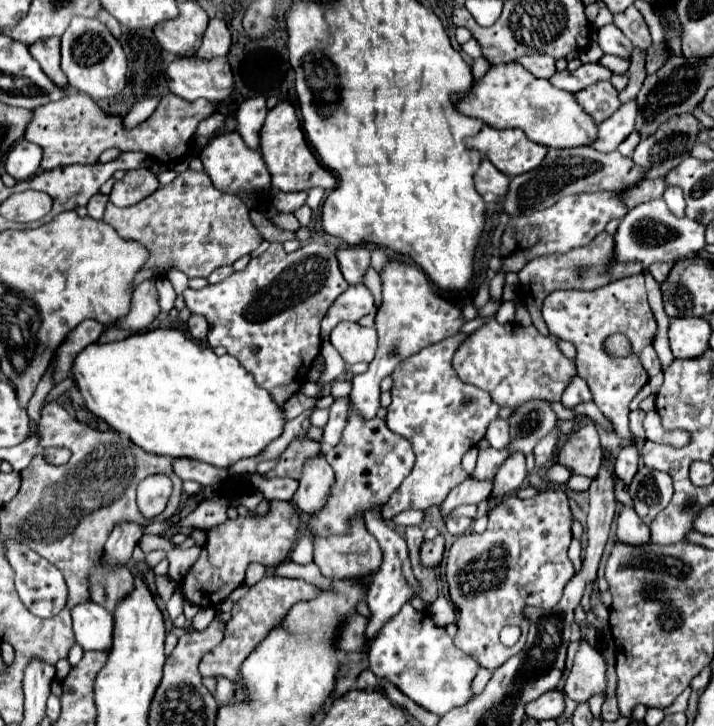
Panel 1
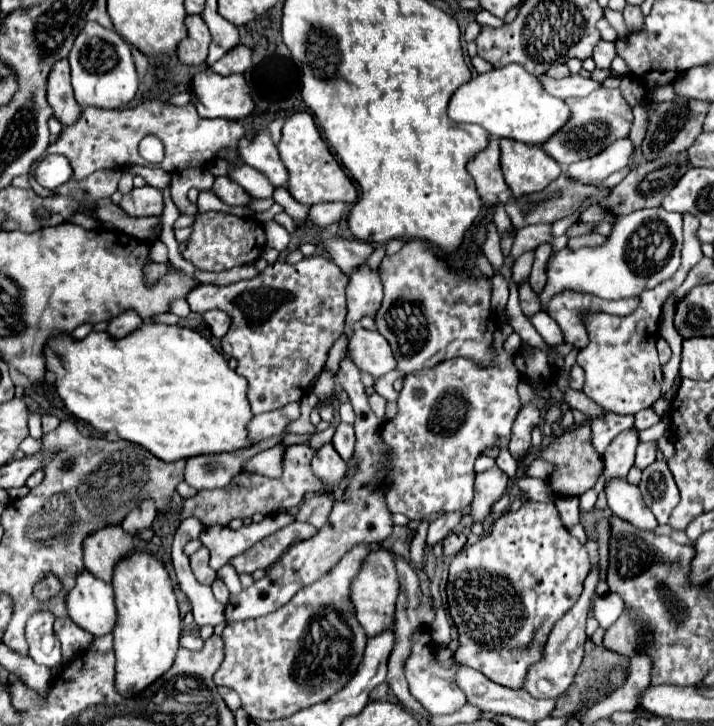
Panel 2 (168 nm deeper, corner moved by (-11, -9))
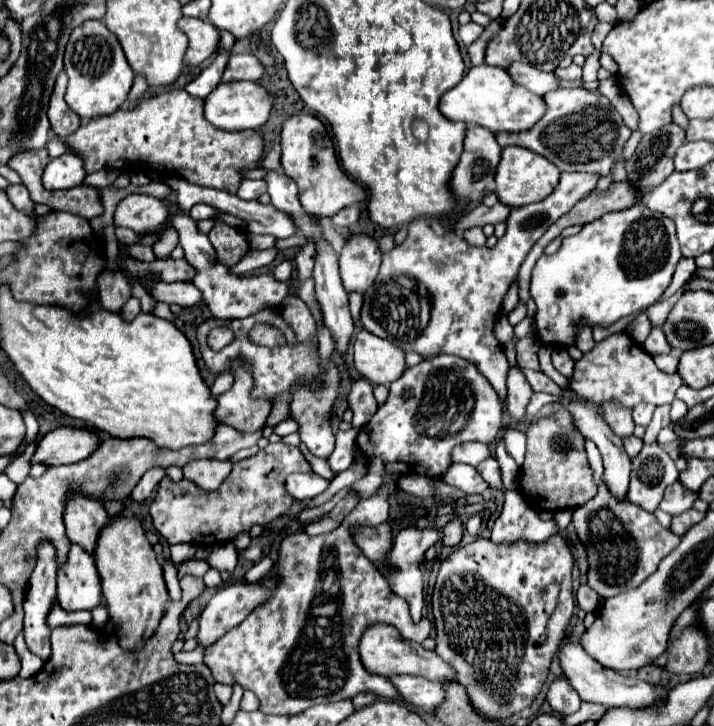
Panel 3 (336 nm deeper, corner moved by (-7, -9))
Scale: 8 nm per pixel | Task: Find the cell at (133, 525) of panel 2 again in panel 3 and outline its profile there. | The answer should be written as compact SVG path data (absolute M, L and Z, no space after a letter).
M149 470L143 478L141 478L141 482L135 486L135 490L133 490L133 500L135 502L145 502L149 496L151 496L151 492L155 490L155 486L161 482L161 478L165 476L165 470Z

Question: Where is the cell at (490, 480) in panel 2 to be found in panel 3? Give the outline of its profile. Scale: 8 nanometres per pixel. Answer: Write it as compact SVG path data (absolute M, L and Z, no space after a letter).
M451 464L451 470L447 472L447 478L443 478L443 482L459 488L465 494L483 494L489 488L483 476L467 464Z

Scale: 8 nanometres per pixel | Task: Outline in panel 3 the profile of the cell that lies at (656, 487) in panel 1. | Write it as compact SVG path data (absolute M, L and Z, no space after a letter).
M659 444L643 446L631 464L629 500L647 512L655 512L663 500L665 488L679 478L679 470Z

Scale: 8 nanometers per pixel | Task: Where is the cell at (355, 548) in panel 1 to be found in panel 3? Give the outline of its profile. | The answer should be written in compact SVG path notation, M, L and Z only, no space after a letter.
M375 622L363 632L363 638L359 644L359 654L361 654L361 662L363 662L363 666L367 666L367 670L371 670L373 674L387 676L387 678L391 678L395 674L417 674L417 676L423 676L423 678L435 680L435 682L455 682L457 680L455 670L447 662L443 662L435 654L435 650L427 650L419 642L405 640L395 626L389 626L385 622Z

